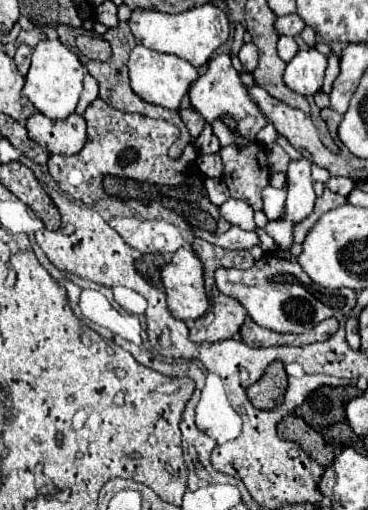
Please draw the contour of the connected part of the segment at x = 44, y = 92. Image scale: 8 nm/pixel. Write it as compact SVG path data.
M43 39L33 49L33 61L29 67L29 73L25 77L23 95L35 105L39 113L43 113L49 119L67 119L79 101L79 95L83 91L83 77L85 69L77 55L69 51L59 39Z

